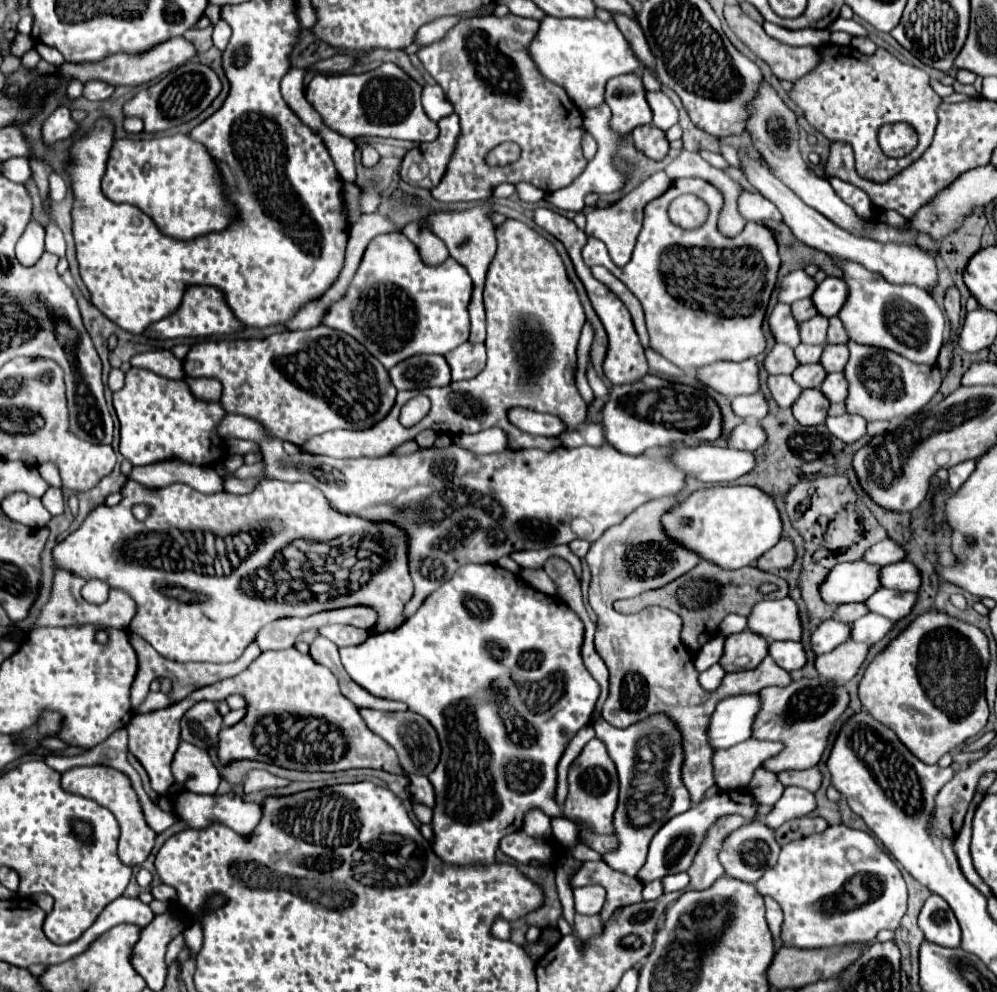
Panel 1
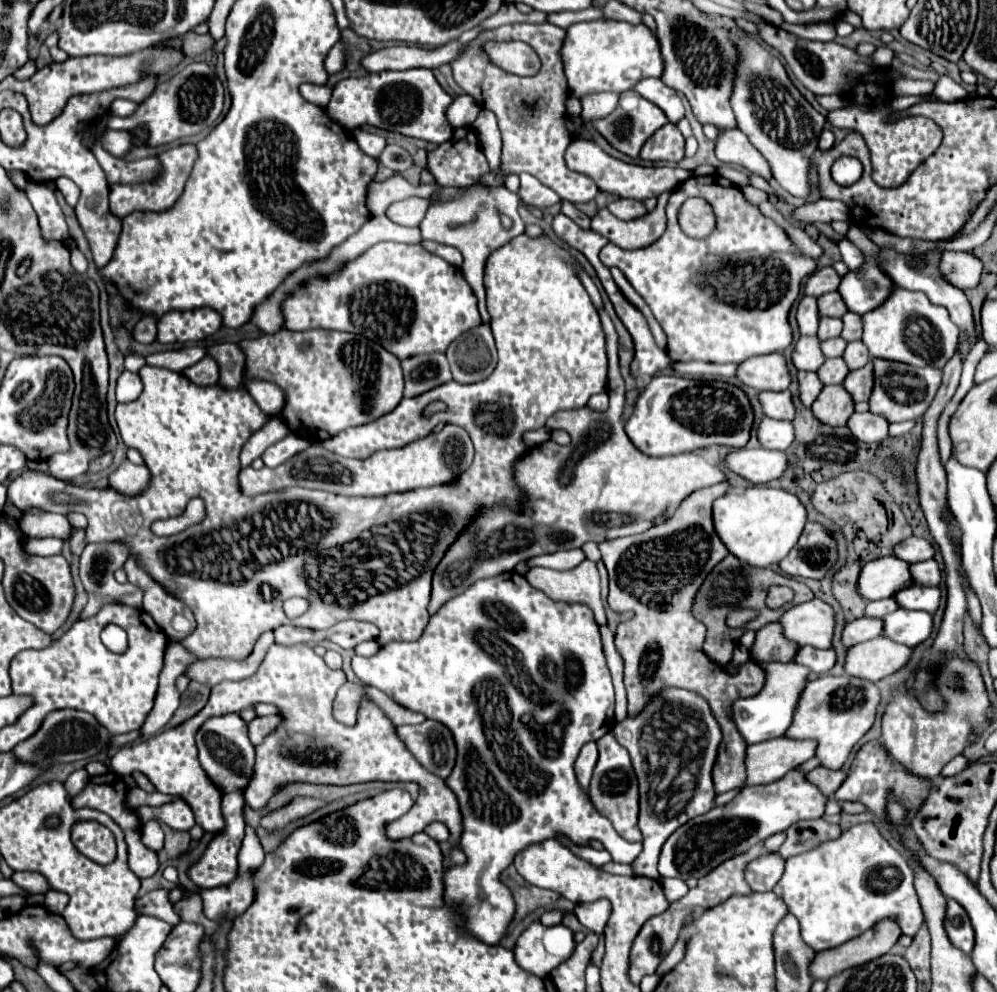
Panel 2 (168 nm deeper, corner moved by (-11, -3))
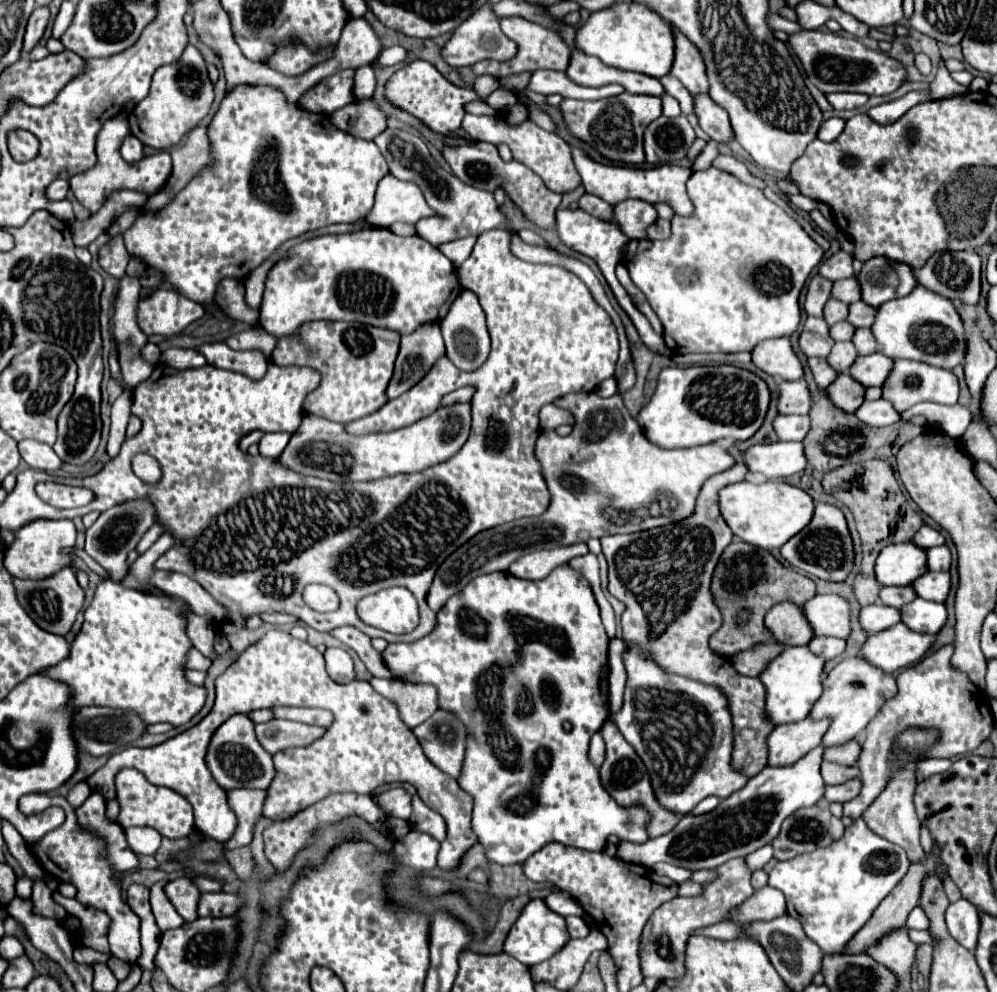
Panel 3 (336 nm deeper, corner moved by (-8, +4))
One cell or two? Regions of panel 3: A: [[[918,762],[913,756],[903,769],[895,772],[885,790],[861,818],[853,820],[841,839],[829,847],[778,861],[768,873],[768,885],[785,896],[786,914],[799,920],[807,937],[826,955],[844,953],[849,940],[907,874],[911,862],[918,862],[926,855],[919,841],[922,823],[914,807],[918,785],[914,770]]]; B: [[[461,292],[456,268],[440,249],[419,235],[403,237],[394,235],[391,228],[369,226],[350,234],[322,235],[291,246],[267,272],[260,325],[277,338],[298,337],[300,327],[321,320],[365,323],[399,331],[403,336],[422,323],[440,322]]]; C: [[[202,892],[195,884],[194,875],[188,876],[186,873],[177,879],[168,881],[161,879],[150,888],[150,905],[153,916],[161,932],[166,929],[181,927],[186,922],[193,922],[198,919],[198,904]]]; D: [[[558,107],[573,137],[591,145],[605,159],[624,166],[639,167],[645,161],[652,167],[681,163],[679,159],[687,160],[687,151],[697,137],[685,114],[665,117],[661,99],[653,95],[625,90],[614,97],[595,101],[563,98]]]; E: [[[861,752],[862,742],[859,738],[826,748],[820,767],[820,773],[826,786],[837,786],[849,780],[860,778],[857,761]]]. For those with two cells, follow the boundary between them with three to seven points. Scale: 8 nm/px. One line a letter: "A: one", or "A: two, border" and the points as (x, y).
A: two, border (861, 817), (870, 830), (900, 846), (910, 862)
B: one
C: two, border (170, 881), (165, 886), (165, 894), (185, 922)
D: two, border (661, 115), (644, 129), (643, 151), (646, 160)
E: two, border (824, 760), (846, 766), (856, 765)

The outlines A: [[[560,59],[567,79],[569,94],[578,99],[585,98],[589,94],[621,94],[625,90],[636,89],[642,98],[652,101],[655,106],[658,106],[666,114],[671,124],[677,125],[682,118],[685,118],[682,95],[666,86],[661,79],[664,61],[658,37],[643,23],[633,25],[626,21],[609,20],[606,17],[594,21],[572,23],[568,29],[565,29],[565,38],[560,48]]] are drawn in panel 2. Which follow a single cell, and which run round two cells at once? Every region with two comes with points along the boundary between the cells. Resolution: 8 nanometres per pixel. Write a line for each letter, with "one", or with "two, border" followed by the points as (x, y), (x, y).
A: two, border (660, 78), (656, 76), (645, 77), (638, 81), (633, 86), (634, 88)

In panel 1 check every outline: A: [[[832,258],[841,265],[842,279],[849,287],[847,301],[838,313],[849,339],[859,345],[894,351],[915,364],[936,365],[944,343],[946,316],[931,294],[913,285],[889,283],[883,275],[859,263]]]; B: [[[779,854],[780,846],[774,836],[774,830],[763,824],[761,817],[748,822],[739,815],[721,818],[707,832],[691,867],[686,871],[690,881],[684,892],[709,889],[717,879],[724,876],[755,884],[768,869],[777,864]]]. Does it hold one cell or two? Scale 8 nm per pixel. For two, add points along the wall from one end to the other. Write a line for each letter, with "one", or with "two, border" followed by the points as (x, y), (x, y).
A: one
B: two, border (746, 823), (731, 832), (721, 844), (717, 856), (726, 875)

